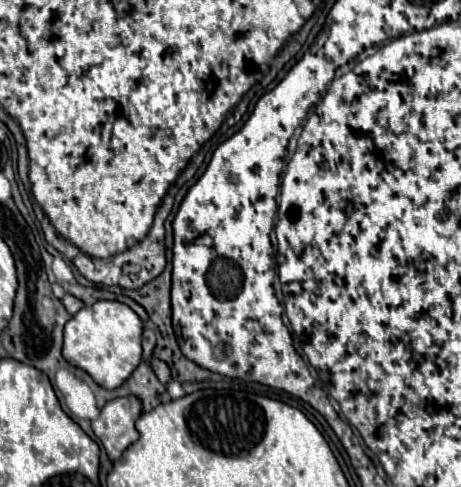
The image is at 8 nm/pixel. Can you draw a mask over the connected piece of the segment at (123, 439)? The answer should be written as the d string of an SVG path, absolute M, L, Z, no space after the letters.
M128 395L108 401L92 421L92 431L104 445L110 461L120 459L120 455L138 439L134 423L140 413L142 401L134 395Z

